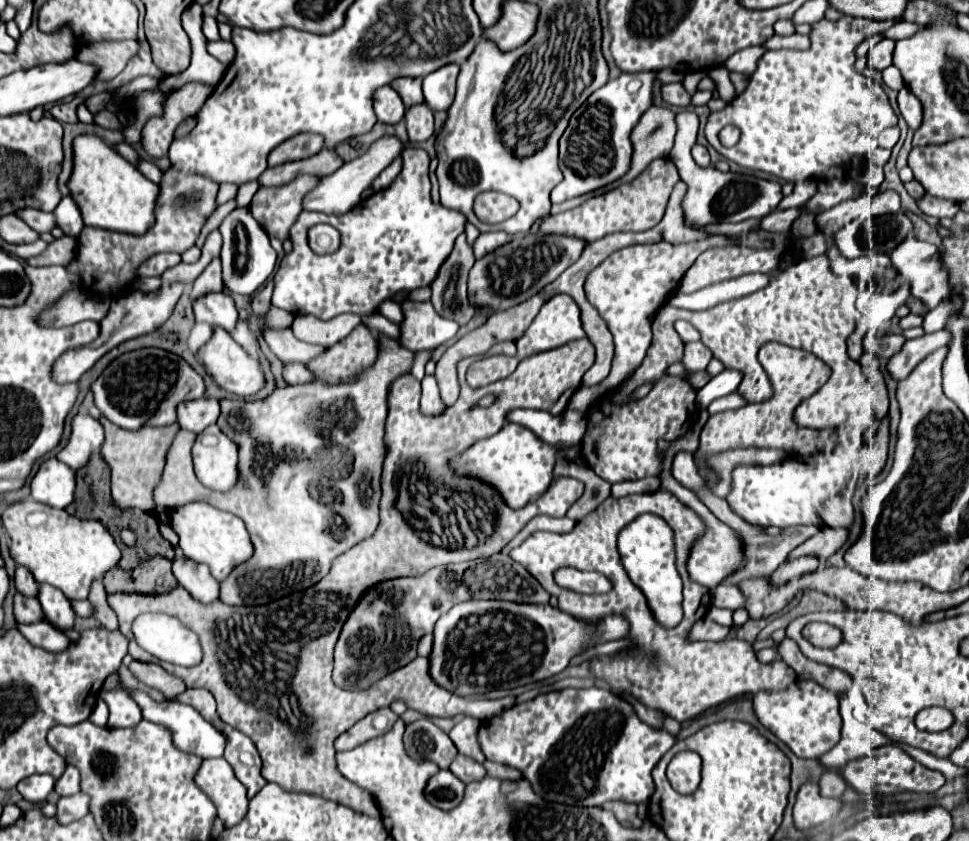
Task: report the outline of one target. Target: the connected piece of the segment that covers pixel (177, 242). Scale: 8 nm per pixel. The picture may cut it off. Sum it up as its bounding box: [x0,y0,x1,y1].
[68,170,218,296]

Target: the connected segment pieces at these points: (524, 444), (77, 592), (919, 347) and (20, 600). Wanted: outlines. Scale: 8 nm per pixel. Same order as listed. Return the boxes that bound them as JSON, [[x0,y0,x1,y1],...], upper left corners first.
[[456,424,556,508],[2,500,120,600],[888,328,952,380],[14,594,44,624]]

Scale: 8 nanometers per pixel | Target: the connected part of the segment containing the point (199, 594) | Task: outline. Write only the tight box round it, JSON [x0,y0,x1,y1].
[172,560,220,604]

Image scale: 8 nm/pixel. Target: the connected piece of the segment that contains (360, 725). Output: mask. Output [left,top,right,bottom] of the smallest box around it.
[336,708,396,750]

